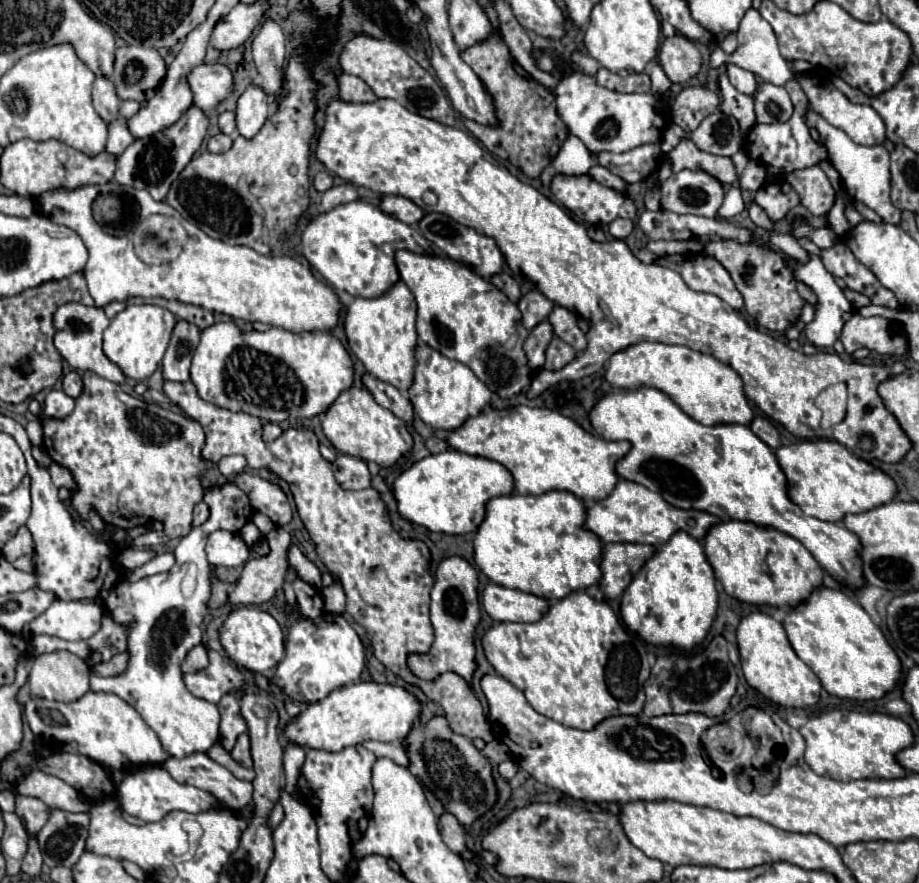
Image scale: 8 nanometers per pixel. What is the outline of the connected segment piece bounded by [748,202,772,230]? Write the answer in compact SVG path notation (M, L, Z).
M752 202L752 204L748 206L748 214L750 214L750 218L752 218L752 222L754 222L756 226L766 228L766 230L772 230L772 222L770 222L770 218L766 216L766 212L764 212L756 202Z

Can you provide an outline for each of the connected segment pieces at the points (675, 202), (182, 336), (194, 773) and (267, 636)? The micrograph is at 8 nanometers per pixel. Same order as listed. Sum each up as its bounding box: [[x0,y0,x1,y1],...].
[[660,170,724,218],[162,320,200,382],[156,754,252,810],[220,606,284,672]]

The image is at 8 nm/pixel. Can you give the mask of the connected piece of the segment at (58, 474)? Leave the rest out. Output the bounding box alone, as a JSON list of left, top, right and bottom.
[48,462,76,490]

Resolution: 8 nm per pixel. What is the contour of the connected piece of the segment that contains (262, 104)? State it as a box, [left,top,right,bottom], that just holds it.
[236,84,272,138]

